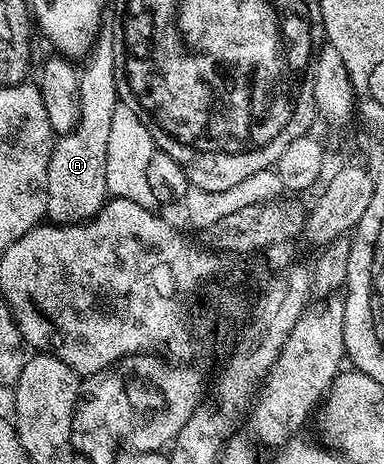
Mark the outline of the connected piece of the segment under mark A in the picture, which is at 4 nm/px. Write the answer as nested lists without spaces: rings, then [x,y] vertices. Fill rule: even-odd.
[[[99,34],[90,54],[85,56],[78,73],[80,85],[80,117],[78,124],[66,135],[57,136],[54,152],[48,161],[49,222],[84,223],[93,219],[108,198],[106,189],[106,158],[108,132],[112,129],[112,113],[118,106],[118,77],[114,65],[115,36]]]

